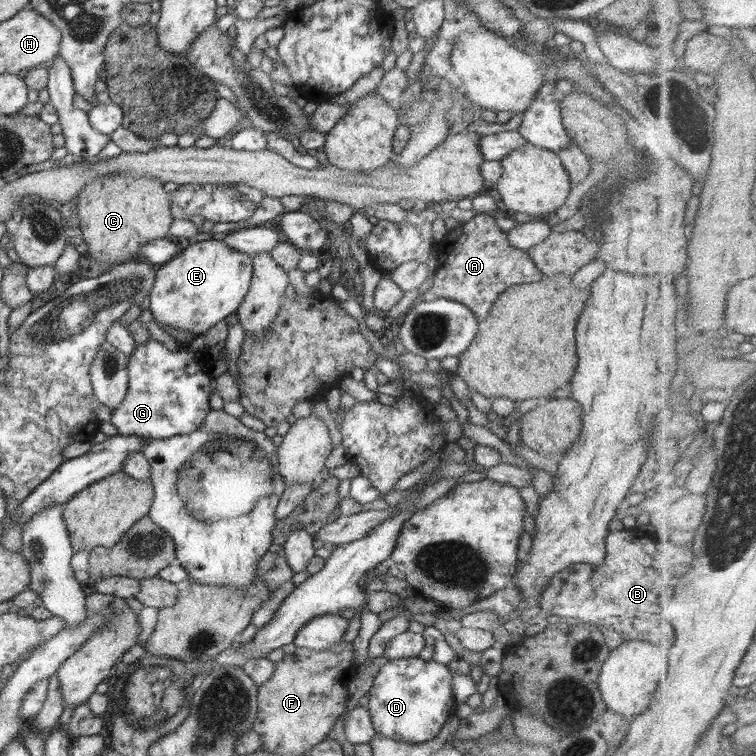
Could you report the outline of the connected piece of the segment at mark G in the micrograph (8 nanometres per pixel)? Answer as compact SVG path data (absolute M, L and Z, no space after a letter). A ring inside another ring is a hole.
M152 337L137 343L129 358L126 396L110 416L118 435L158 440L194 432L211 411L209 397L213 378L208 373L207 363L204 352L192 351L189 347L169 350Z

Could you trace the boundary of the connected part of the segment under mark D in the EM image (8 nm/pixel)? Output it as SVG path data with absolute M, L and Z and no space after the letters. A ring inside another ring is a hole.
M416 657L386 661L366 696L372 724L377 733L401 743L423 743L432 740L446 721L455 714L457 705L452 694L452 671L448 665Z

